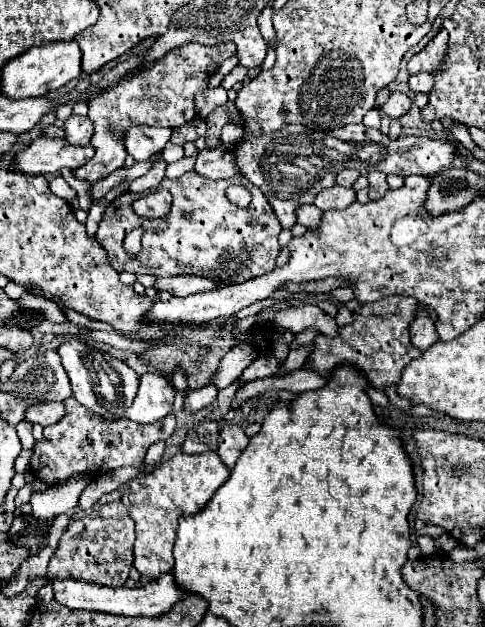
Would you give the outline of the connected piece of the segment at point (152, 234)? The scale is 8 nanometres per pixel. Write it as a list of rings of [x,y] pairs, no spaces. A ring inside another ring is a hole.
[[[191,170],[177,180],[165,178],[159,188],[173,194],[171,212],[163,218],[149,220],[137,216],[131,206],[137,196],[131,192],[121,194],[105,208],[95,238],[107,250],[109,262],[117,272],[151,274],[157,278],[181,274],[215,276],[227,272],[227,280],[233,278],[233,284],[241,284],[261,274],[269,274],[275,268],[275,258],[279,254],[277,236],[281,232],[281,224],[277,222],[277,216],[273,214],[273,208],[261,190],[257,190],[257,186],[249,186],[241,174],[229,180],[209,182],[209,178],[201,178]],[[229,184],[241,184],[251,192],[253,202],[249,208],[239,208],[227,200],[225,188]],[[137,226],[143,226],[145,234],[141,240],[141,252],[131,258],[123,250],[123,238]]]

